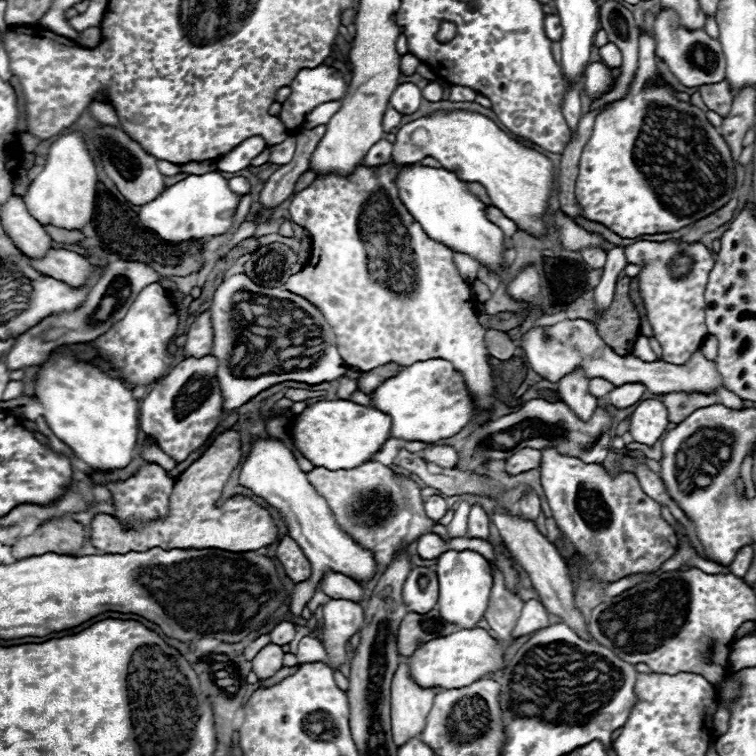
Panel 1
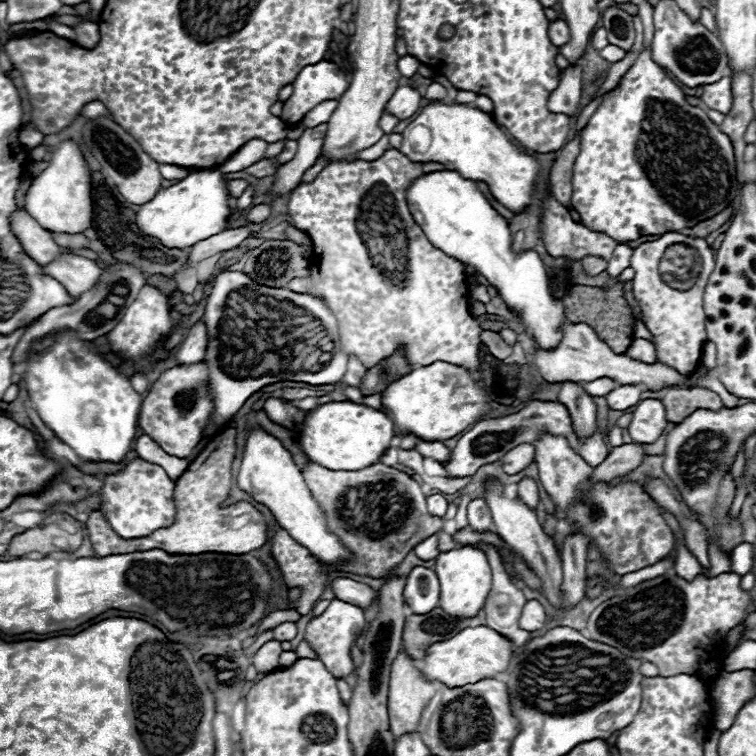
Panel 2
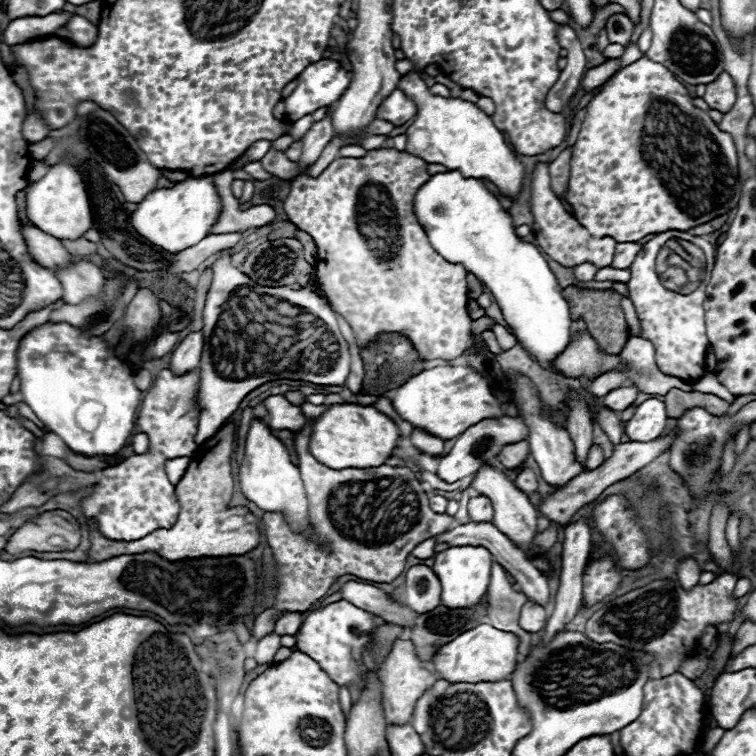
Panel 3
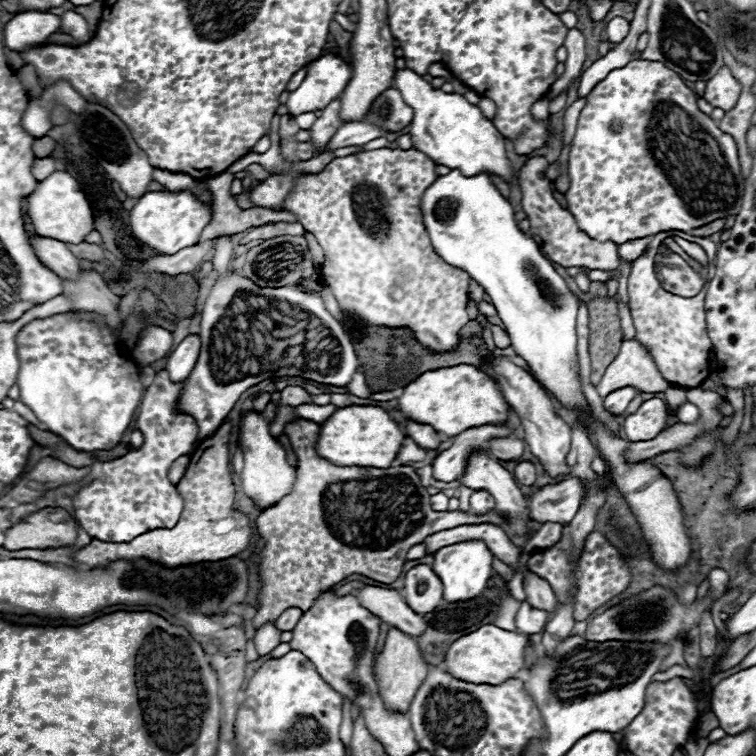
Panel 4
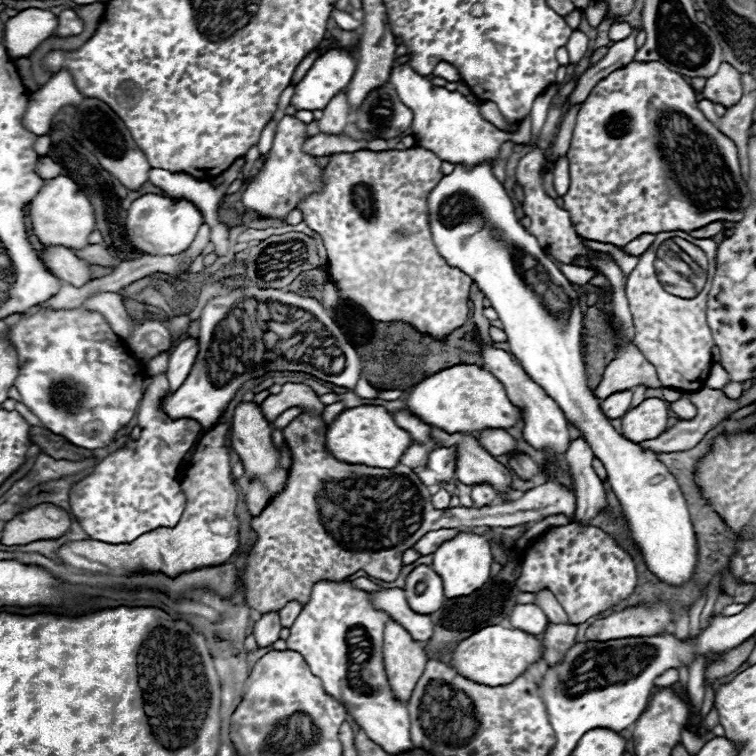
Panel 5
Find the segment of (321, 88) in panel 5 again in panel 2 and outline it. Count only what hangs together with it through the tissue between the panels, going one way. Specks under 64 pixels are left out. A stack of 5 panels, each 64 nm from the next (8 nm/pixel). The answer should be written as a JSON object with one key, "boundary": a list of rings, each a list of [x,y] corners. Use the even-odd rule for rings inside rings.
{"boundary":[[[322,60],[314,66],[302,68],[292,82],[292,88],[294,92],[284,102],[284,110],[280,114],[286,124],[300,122],[306,112],[324,100],[338,100],[346,92],[348,80],[336,64]]]}

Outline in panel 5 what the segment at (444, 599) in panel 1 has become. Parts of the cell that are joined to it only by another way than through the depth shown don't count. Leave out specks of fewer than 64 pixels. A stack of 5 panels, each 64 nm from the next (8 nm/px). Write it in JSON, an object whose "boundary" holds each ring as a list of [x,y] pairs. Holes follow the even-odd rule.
{"boundary":[[[460,532],[456,538],[444,542],[432,556],[434,556],[432,570],[442,578],[446,598],[470,596],[478,588],[482,588],[490,576],[490,568],[494,562],[490,542],[484,536],[478,536],[474,532]]]}

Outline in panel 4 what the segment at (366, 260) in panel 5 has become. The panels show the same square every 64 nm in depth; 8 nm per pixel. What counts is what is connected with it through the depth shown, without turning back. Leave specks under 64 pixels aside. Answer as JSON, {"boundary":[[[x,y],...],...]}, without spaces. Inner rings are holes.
{"boundary":[[[380,148],[380,150],[370,150],[370,152],[358,152],[354,156],[344,156],[344,158],[334,158],[322,172],[318,174],[306,174],[300,178],[298,182],[298,190],[300,194],[296,194],[296,188],[292,190],[292,194],[286,200],[284,210],[292,212],[296,216],[296,222],[304,226],[306,232],[314,234],[318,244],[324,250],[324,262],[320,264],[320,274],[322,274],[322,282],[332,290],[336,302],[340,304],[340,308],[358,318],[364,326],[388,326],[388,328],[410,328],[412,334],[416,336],[416,340],[420,340],[420,344],[424,344],[424,348],[428,352],[452,352],[456,350],[456,346],[460,344],[460,330],[470,322],[468,314],[466,314],[466,304],[468,304],[468,280],[470,276],[456,266],[446,264],[432,248],[428,232],[422,224],[422,212],[420,212],[420,198],[422,192],[438,178],[436,170],[436,162],[432,162],[430,158],[426,158],[422,152],[418,150],[390,150],[390,148]]]}

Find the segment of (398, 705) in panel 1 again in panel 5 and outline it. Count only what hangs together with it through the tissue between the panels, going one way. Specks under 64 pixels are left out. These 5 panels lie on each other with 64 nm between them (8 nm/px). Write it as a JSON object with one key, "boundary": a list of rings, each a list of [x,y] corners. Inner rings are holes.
{"boundary":[[[388,620],[384,628],[384,670],[396,700],[404,704],[410,700],[426,662],[428,656],[420,642],[412,640],[400,624]]]}

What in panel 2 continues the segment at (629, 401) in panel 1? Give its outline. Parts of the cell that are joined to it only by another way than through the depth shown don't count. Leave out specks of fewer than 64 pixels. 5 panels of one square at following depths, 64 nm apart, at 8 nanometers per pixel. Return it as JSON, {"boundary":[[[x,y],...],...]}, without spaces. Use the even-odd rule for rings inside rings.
{"boundary":[[[626,384],[626,386],[614,388],[606,396],[606,400],[608,400],[608,406],[612,410],[626,410],[626,408],[636,406],[640,402],[640,394],[642,394],[642,386],[640,384]]]}

